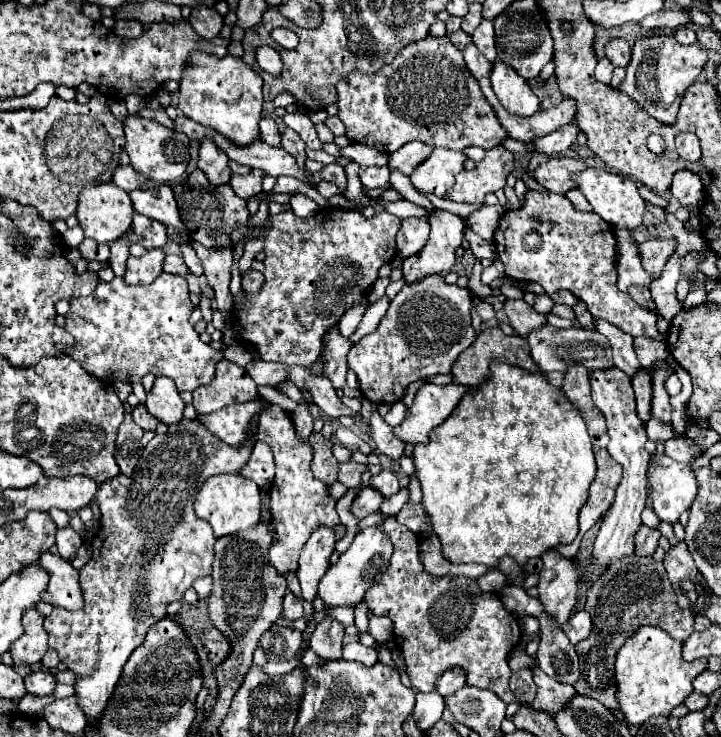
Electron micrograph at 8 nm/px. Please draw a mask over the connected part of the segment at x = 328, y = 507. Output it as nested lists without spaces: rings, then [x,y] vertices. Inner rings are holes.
[[[280,406],[268,408],[258,418],[258,436],[256,436],[256,440],[262,440],[272,448],[276,460],[276,478],[270,486],[270,510],[276,528],[276,542],[272,544],[268,558],[282,576],[298,568],[300,550],[316,526],[324,524],[334,528],[340,524],[336,514],[336,500],[328,496],[326,484],[316,480],[310,472],[312,448],[310,444],[304,444],[296,438],[292,418],[288,416],[290,414],[284,412]]]

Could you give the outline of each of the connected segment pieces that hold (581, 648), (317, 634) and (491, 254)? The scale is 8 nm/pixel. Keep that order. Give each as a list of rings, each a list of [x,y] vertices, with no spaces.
[[[638,556],[614,560],[610,568],[590,586],[586,610],[592,616],[592,634],[574,646],[582,660],[580,678],[574,684],[580,696],[600,700],[606,708],[620,710],[616,706],[612,660],[616,652],[624,646],[624,640],[628,640],[628,636],[632,636],[636,628],[658,626],[664,628],[664,632],[668,632],[678,642],[688,640],[688,636],[694,632],[694,614],[688,610],[680,610],[678,604],[674,602],[674,596],[670,598],[670,594],[672,592],[668,576],[664,572],[664,564],[656,562],[654,558],[638,558]]]
[[[326,616],[312,632],[312,650],[326,660],[338,660],[342,656],[344,624],[332,616]]]
[[[464,228],[464,238],[468,240],[470,244],[470,250],[474,252],[476,258],[490,258],[490,260],[496,260],[496,250],[494,246],[490,246],[486,240],[482,240],[476,232],[472,232],[470,228]]]

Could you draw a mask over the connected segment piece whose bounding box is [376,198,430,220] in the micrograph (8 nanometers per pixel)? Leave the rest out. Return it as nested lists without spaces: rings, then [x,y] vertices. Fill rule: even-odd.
[[[376,198],[376,202],[382,204],[382,206],[386,208],[386,212],[398,216],[400,220],[404,220],[406,216],[408,216],[408,218],[410,218],[410,216],[416,216],[416,218],[428,218],[428,216],[430,216],[428,212],[424,212],[424,208],[420,208],[420,206],[416,206],[416,204],[408,202],[408,200],[398,200],[398,202],[390,202],[390,204],[388,204],[388,202],[382,202],[382,200]]]

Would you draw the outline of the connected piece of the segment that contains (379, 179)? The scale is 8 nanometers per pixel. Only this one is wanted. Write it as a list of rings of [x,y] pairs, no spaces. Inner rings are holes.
[[[362,166],[360,168],[360,180],[366,188],[384,188],[388,186],[388,176],[390,176],[390,170],[386,166],[378,168],[378,166]]]

